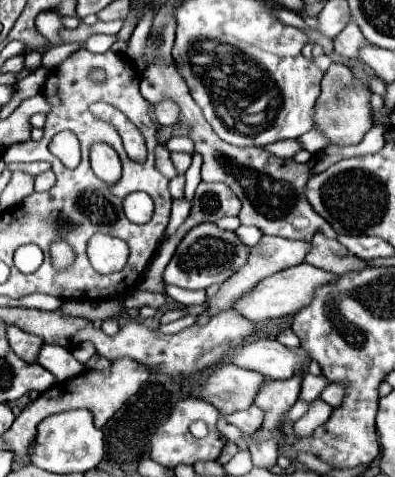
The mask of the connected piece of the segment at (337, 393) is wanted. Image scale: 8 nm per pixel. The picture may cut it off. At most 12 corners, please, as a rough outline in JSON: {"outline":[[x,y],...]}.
{"outline":[[331,383],[320,398],[336,408],[342,403],[346,386]]}

